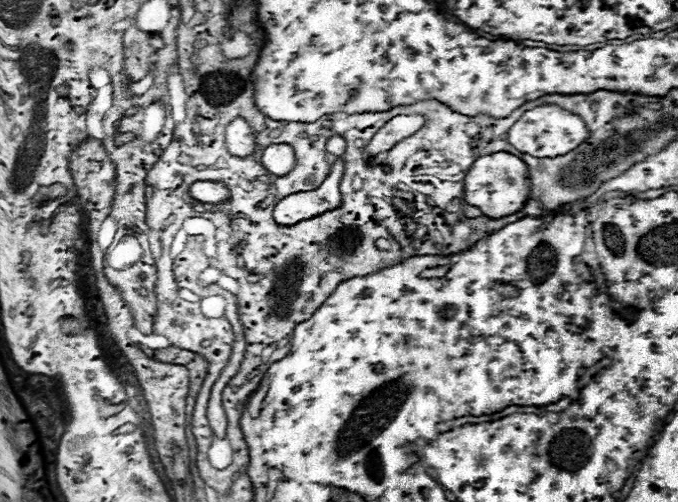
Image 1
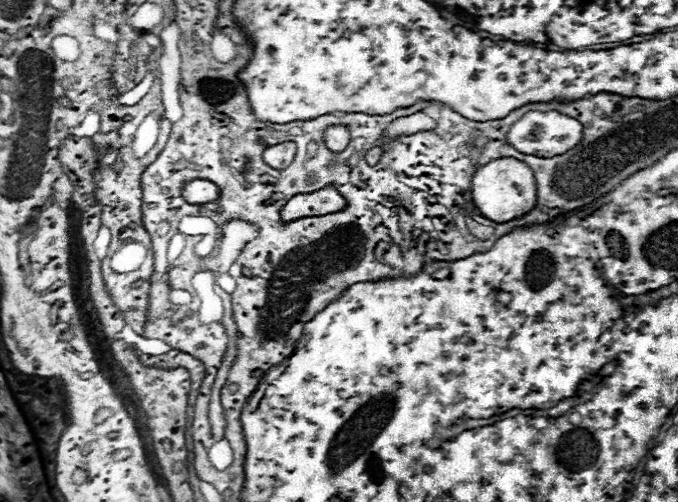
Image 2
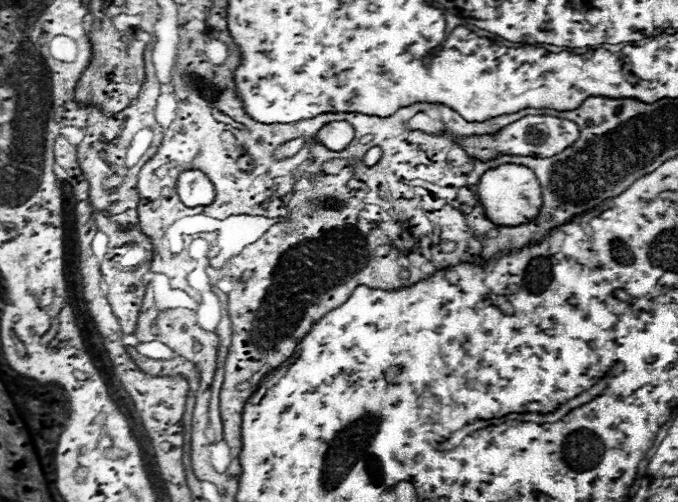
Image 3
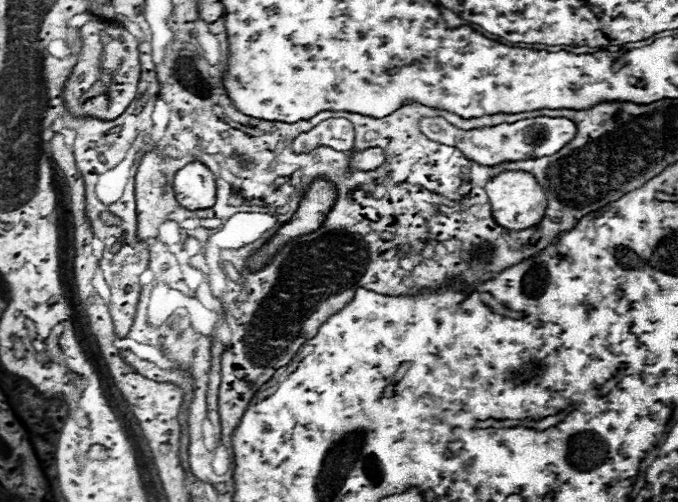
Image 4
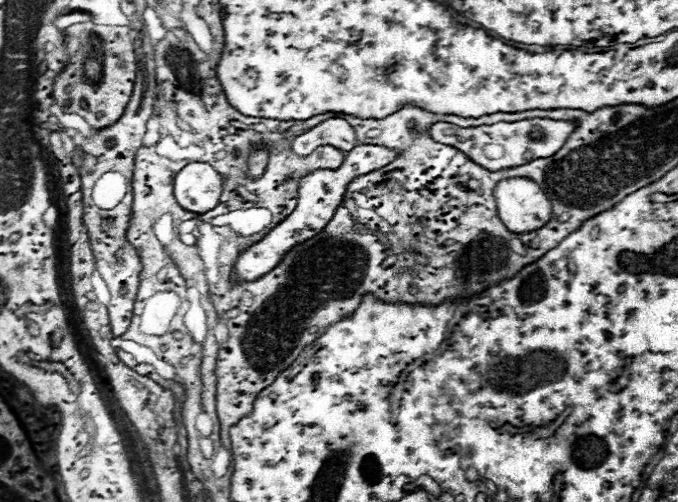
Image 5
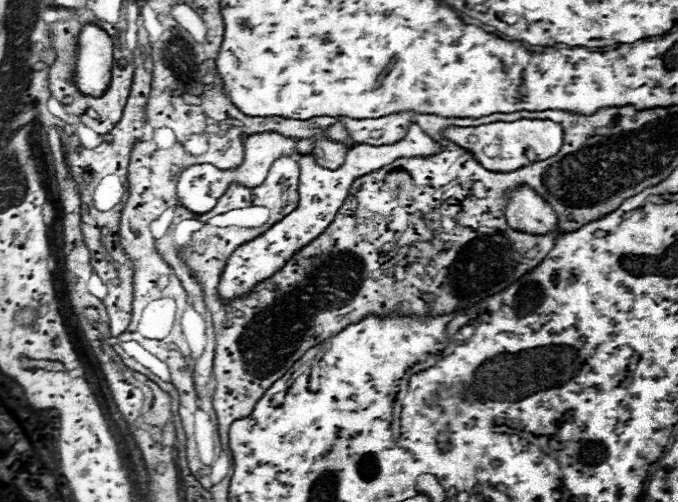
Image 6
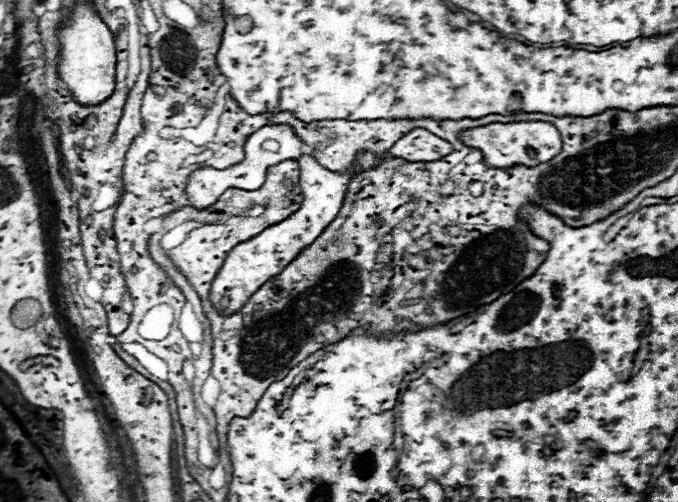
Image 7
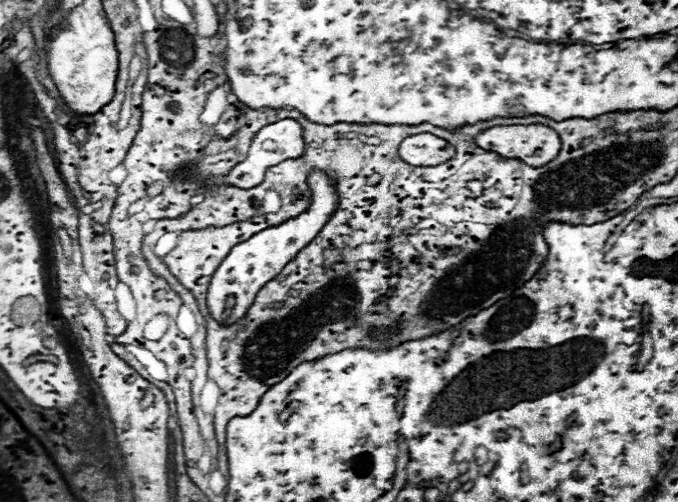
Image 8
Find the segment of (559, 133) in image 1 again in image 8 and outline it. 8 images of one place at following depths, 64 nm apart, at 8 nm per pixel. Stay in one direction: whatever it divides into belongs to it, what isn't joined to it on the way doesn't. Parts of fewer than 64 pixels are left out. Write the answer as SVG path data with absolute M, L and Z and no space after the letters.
M512 124L512 126L492 126L488 130L482 130L476 138L474 144L488 150L488 152L496 152L500 158L510 160L522 160L528 166L540 168L542 164L548 164L550 160L554 160L554 156L558 156L560 152L560 136L556 134L556 130L544 126L544 124Z

